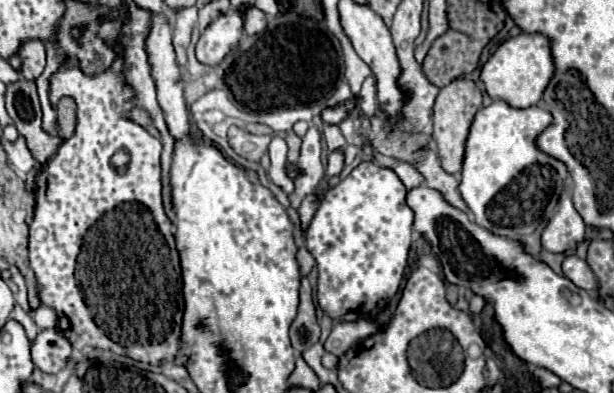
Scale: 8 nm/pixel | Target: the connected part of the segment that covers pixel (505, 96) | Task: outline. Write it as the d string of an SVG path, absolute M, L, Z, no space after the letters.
M517 34L505 40L483 64L479 80L493 100L503 100L513 108L529 108L543 96L545 86L553 76L551 44L543 34Z

